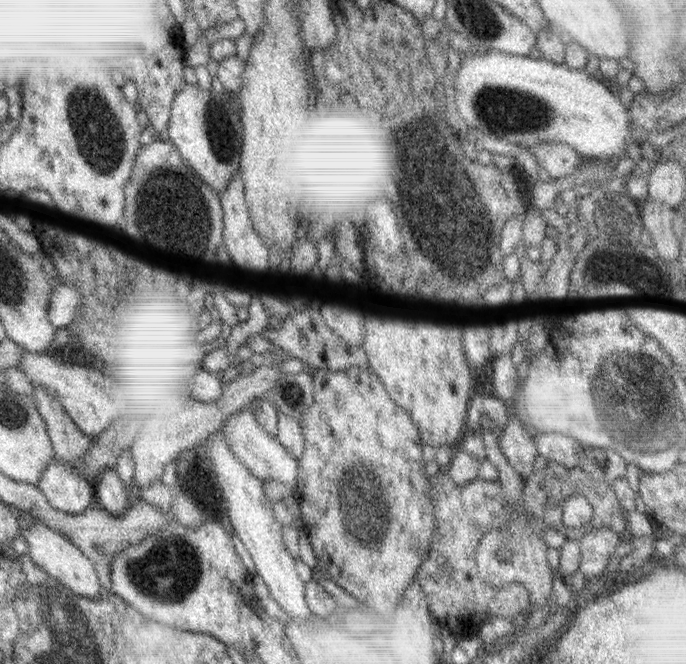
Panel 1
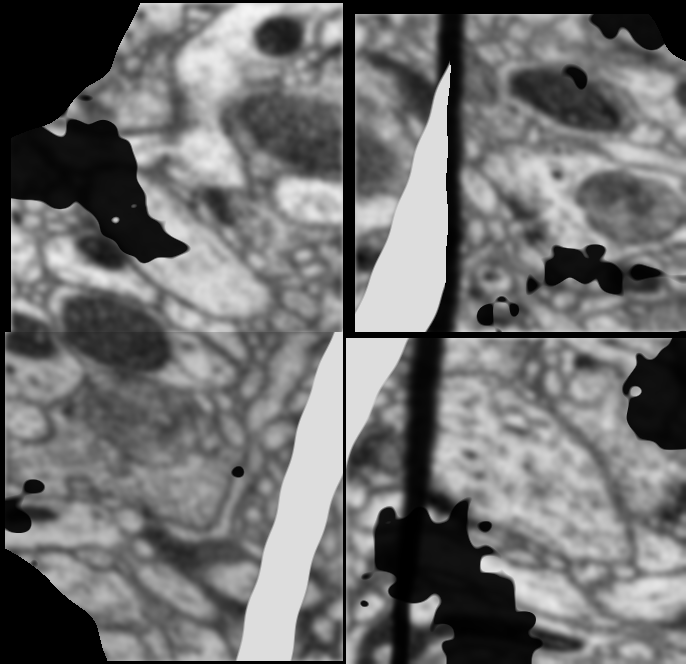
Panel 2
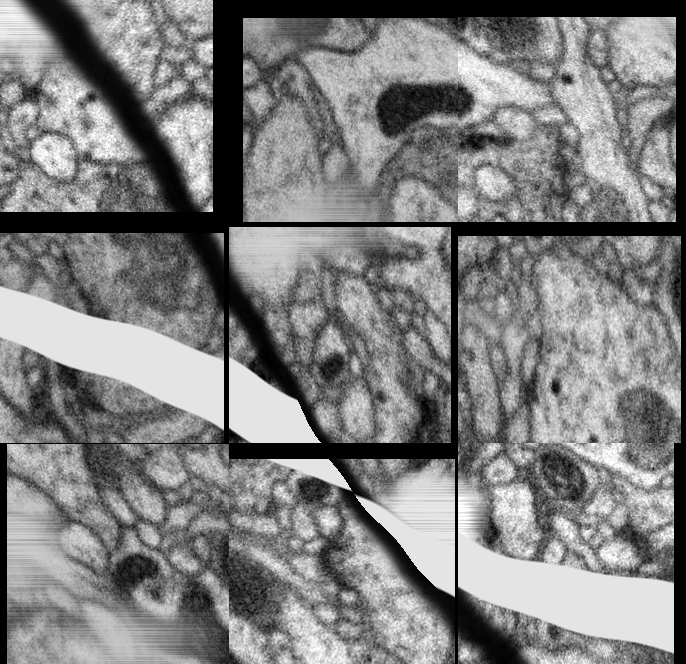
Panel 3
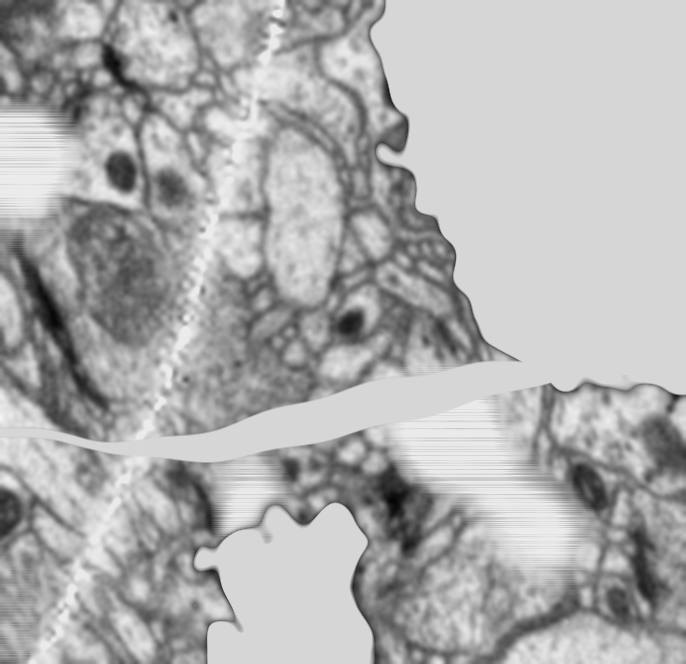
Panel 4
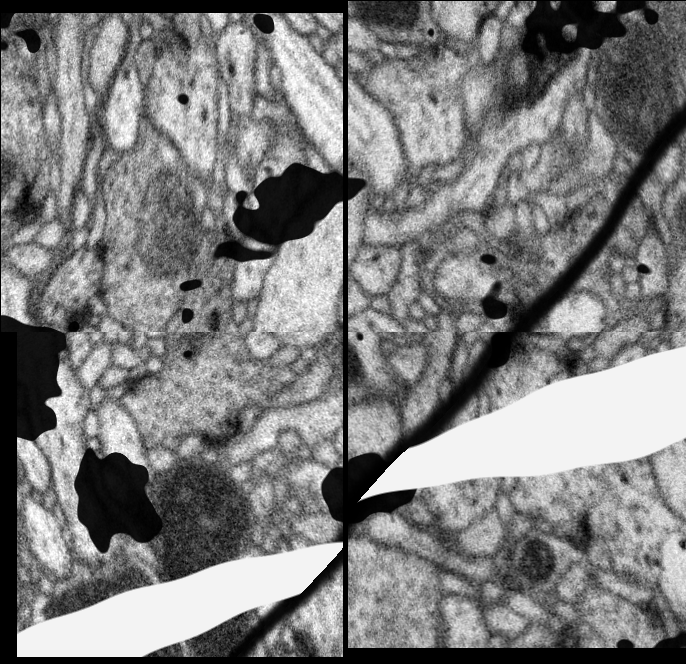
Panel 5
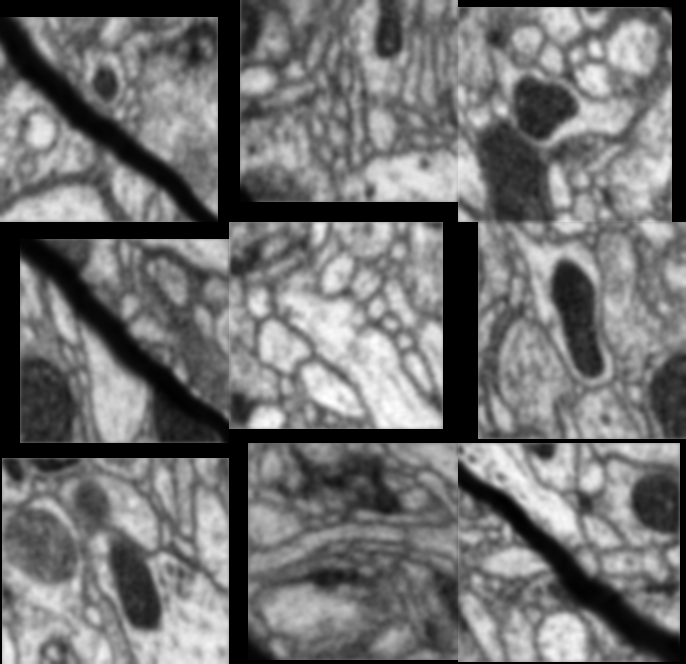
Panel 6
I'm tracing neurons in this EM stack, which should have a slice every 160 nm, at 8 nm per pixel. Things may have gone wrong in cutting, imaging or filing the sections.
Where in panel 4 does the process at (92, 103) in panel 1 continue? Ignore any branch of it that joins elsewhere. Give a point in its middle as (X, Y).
(92, 161)

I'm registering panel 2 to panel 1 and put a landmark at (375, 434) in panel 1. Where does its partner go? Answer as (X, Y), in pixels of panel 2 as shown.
(452, 404)

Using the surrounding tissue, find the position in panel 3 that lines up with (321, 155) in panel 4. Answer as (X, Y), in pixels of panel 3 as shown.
(312, 188)

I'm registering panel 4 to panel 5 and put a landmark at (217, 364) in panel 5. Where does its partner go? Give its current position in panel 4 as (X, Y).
(214, 399)

